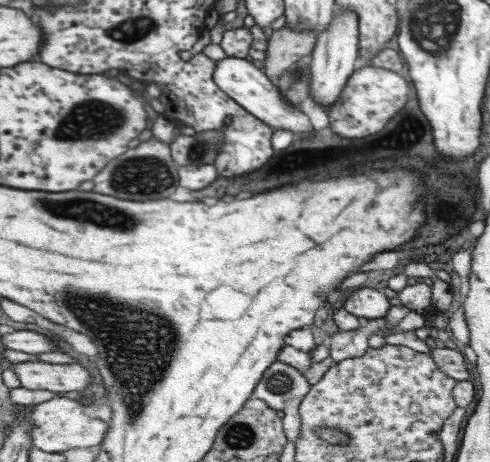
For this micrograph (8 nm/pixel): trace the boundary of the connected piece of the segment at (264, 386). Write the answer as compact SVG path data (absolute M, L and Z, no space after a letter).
M275 360L263 374L253 393L253 397L262 400L269 408L284 413L282 429L286 440L293 444L299 437L301 427L297 405L307 393L308 387L307 380L297 369Z

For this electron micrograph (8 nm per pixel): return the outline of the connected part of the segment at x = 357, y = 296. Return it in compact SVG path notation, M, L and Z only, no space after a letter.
M360 287L352 290L353 294L343 302L342 307L349 314L366 319L381 318L388 312L388 298L375 289Z

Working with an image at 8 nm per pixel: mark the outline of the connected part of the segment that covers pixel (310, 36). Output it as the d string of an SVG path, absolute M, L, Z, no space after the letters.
M287 24L281 26L268 38L262 70L269 79L279 78L283 71L293 69L301 58L309 55L315 39L316 34L309 29L297 31Z

